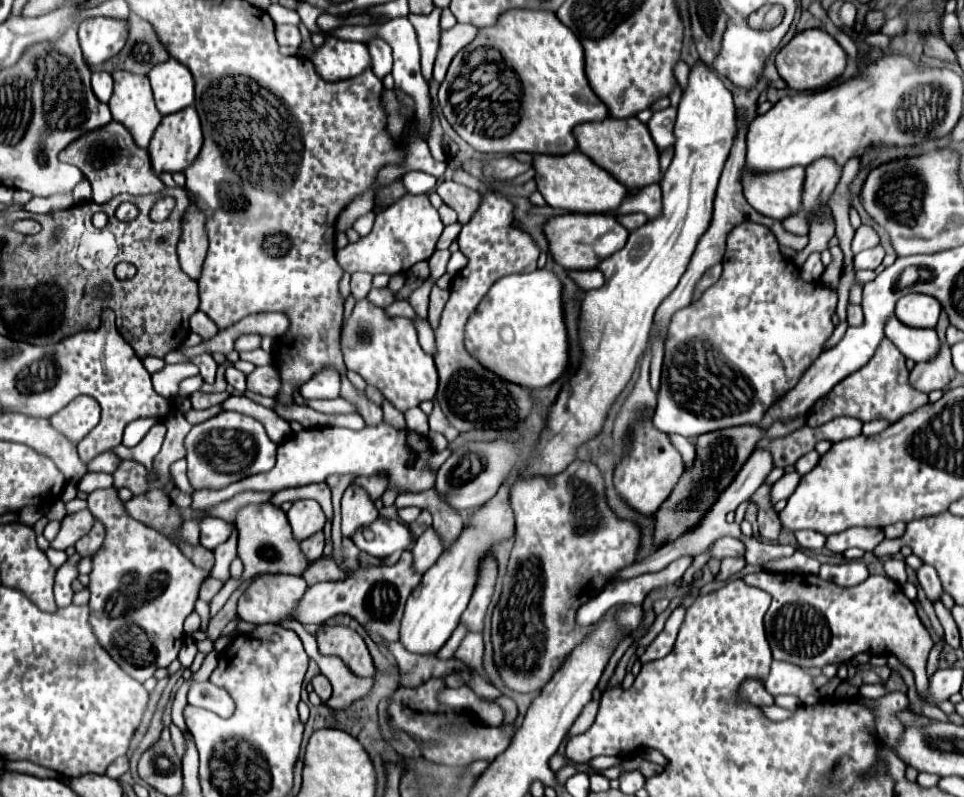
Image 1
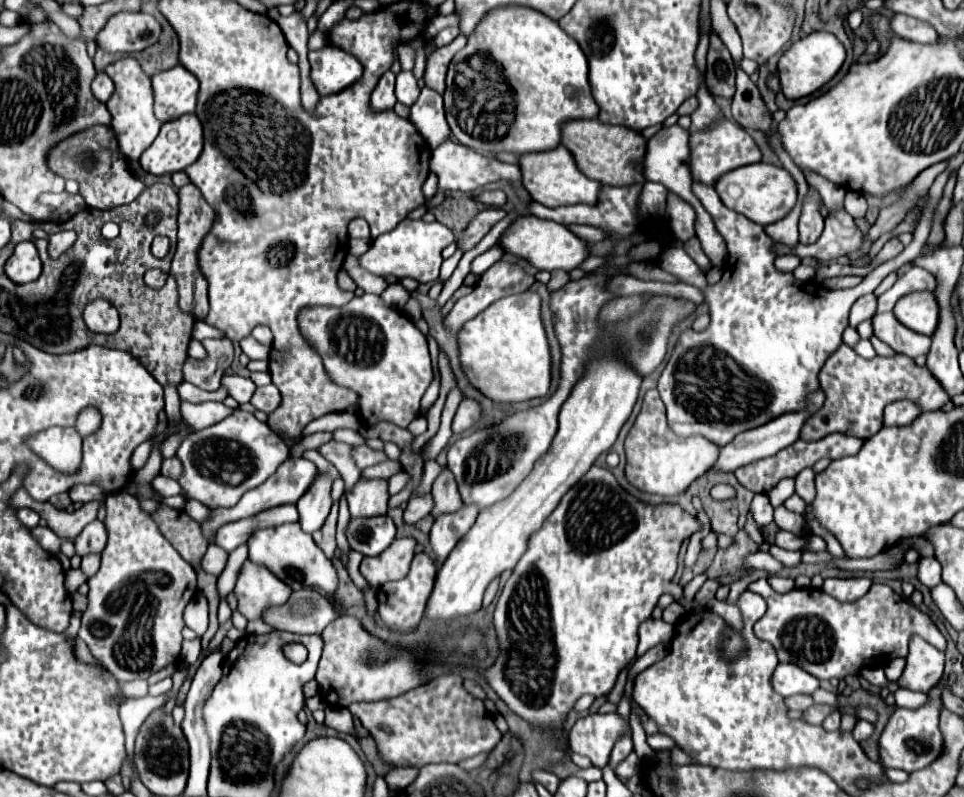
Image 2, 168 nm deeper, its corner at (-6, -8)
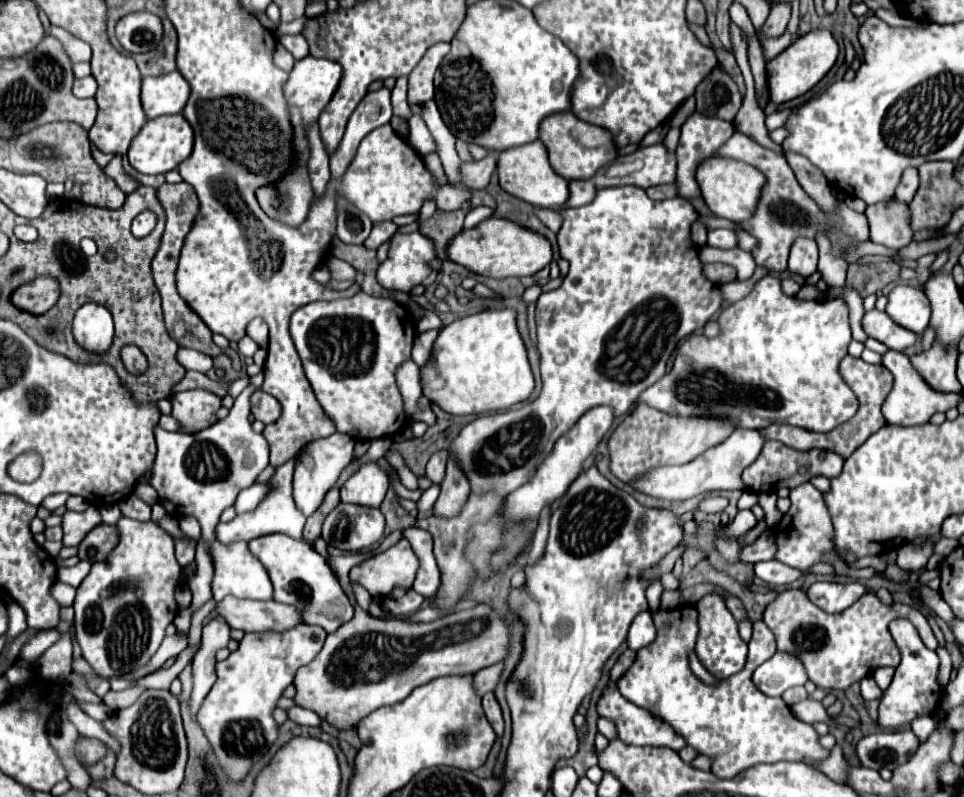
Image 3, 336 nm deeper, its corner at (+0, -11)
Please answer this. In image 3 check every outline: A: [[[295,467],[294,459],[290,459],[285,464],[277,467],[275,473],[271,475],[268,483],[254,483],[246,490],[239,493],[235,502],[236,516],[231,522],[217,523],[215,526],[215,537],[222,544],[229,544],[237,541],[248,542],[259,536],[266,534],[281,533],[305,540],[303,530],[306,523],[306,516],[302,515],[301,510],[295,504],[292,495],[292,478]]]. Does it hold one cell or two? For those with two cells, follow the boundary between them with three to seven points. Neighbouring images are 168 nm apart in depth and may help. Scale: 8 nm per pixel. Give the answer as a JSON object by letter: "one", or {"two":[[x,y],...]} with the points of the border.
{"A":{"two":[[268,482],[270,489],[256,508],[236,514]]}}

